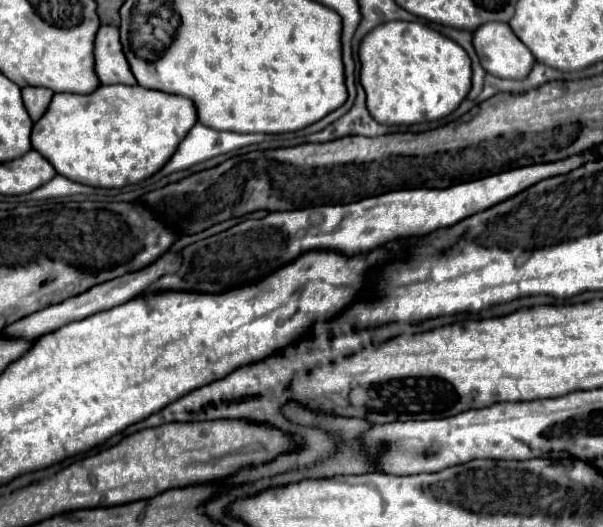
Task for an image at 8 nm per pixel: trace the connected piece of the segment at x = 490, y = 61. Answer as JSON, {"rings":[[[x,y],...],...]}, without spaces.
{"rings":[[[488,22],[488,26],[480,26],[474,34],[474,48],[482,68],[496,78],[524,80],[532,70],[532,64],[536,64],[532,52],[504,22]]]}

